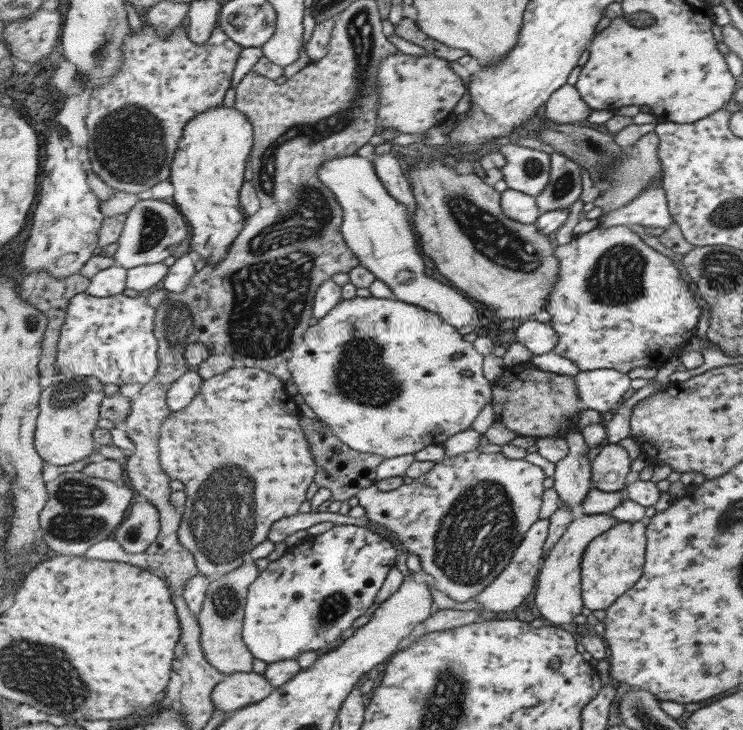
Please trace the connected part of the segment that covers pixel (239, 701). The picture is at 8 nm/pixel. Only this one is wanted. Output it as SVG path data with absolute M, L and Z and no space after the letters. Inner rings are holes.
M257 672L233 673L227 675L213 692L216 711L229 714L244 706L266 699L276 690L269 680Z

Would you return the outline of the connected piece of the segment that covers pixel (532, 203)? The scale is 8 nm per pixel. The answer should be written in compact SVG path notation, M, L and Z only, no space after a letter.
M512 189L502 193L501 208L503 208L505 216L525 224L536 223L542 216L535 197Z

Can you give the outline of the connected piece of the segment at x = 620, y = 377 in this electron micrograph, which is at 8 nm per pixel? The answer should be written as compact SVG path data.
M615 369L581 371L575 378L584 407L600 414L617 409L633 382Z

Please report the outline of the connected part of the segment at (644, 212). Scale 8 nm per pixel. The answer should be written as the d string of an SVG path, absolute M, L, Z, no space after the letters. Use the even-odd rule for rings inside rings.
M659 182L647 186L641 196L627 207L619 208L607 216L601 215L598 226L625 226L636 224L651 228L669 228L672 215L669 212L668 197Z

